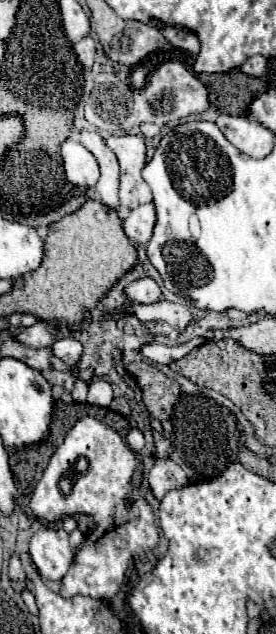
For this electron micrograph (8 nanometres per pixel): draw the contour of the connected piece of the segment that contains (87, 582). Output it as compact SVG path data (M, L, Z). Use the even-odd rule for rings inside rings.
M83 417L79 419L71 431L65 435L63 445L59 445L55 449L55 453L49 459L47 469L43 471L41 481L37 483L32 498L30 500L30 508L39 519L44 519L49 522L55 522L66 516L75 514L93 515L95 519L95 531L91 531L85 541L81 541L81 545L77 547L75 559L67 571L67 575L61 579L61 597L71 599L75 595L89 595L93 599L103 599L103 601L111 601L119 589L125 583L125 573L129 563L138 555L151 553L157 543L159 543L159 529L155 525L155 517L151 511L151 505L147 503L143 491L139 485L133 483L131 475L137 469L137 459L135 453L125 445L125 441L121 439L121 435L117 431L113 431L111 427L107 427L103 421L95 419L95 417ZM79 457L87 457L89 461L89 471L85 475L77 475L73 481L73 489L69 495L64 496L59 489L59 481L65 473L69 473L73 469L73 465L77 463Z

